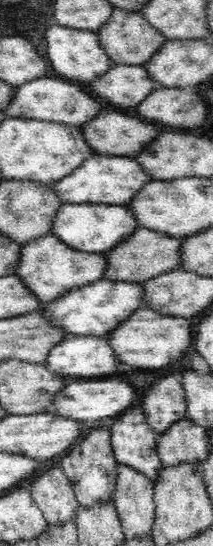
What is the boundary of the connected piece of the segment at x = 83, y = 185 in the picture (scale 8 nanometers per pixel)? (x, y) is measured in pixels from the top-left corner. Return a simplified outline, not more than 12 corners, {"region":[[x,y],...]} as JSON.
{"region":[[95,153],[51,186],[65,203],[126,205],[151,176]]}

